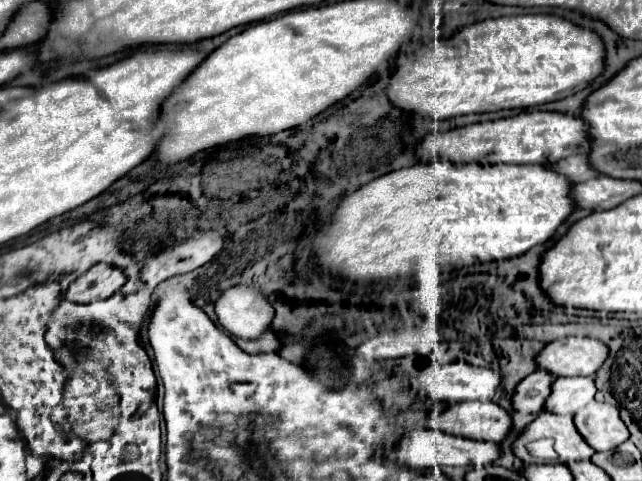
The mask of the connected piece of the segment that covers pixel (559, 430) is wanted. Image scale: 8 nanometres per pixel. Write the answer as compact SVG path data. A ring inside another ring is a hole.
M541 412L531 424L525 426L523 434L513 442L513 454L523 460L525 464L537 462L529 456L525 444L541 438L553 438L555 440L555 452L559 454L559 462L565 460L589 460L593 456L593 448L585 444L583 436L577 432L571 416L557 416L549 412Z

